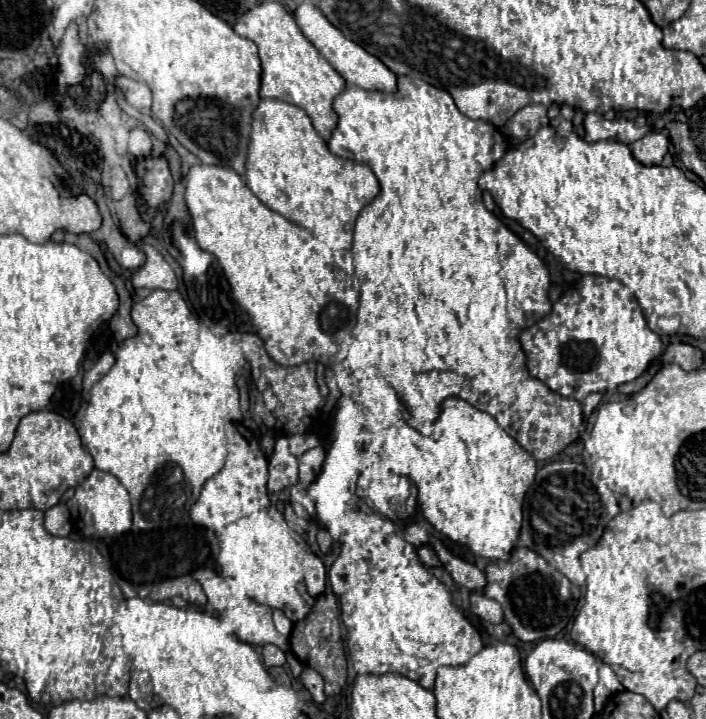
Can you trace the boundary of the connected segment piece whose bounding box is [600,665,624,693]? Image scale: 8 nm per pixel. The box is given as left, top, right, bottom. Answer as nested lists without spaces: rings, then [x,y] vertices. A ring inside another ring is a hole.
[[[602,665],[602,667],[600,667],[600,683],[604,683],[612,693],[624,691],[622,683],[618,681],[618,677],[614,675],[614,671],[612,671],[608,665]]]

